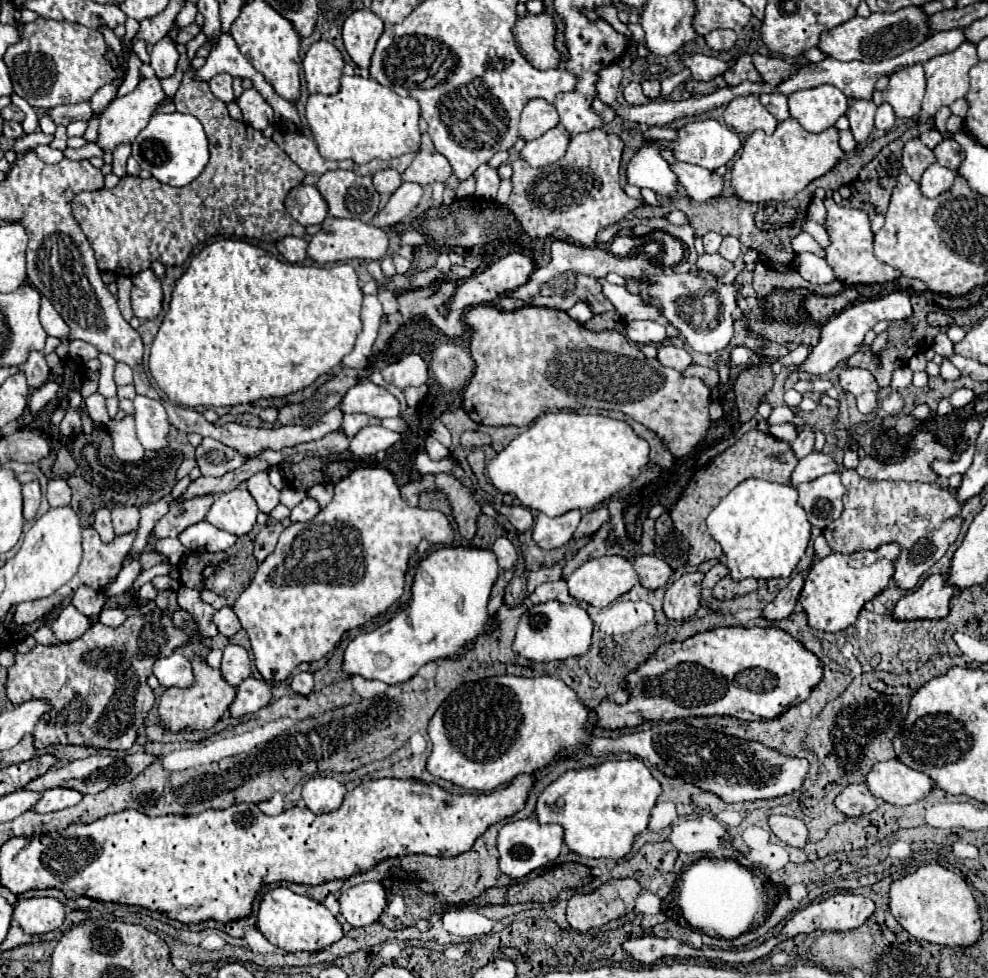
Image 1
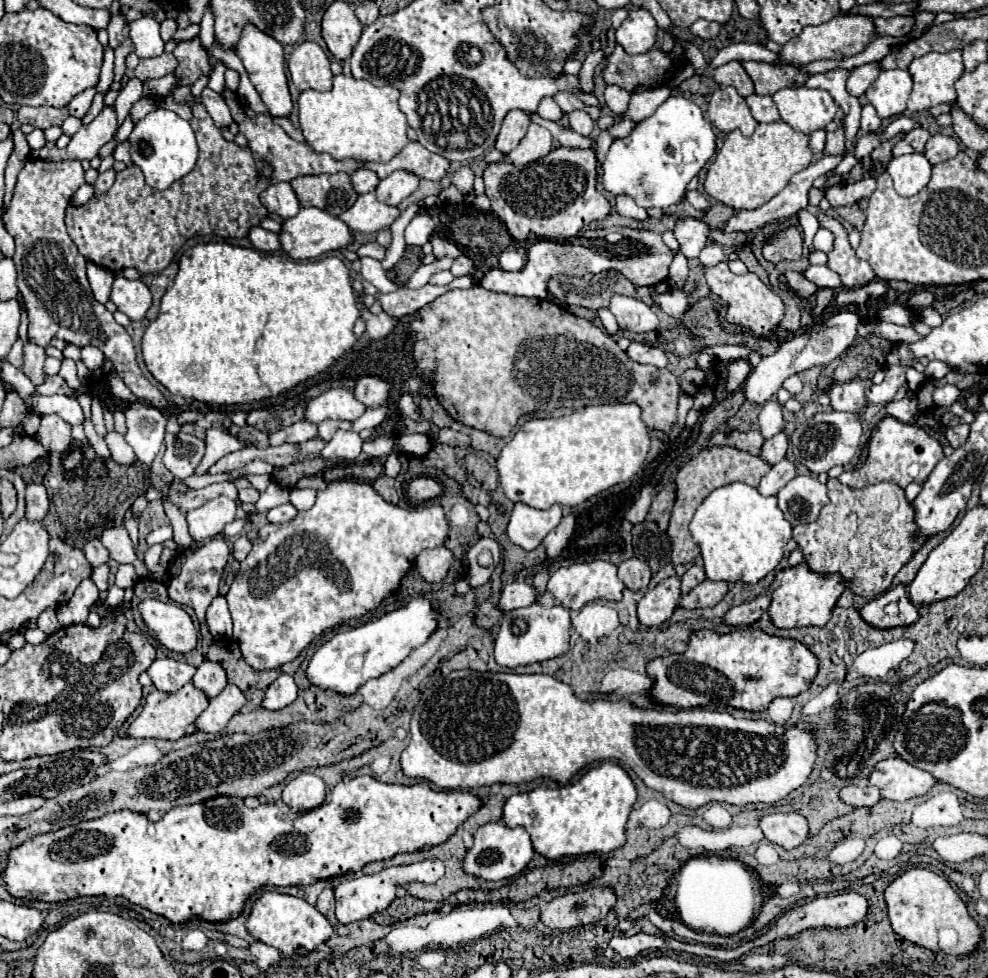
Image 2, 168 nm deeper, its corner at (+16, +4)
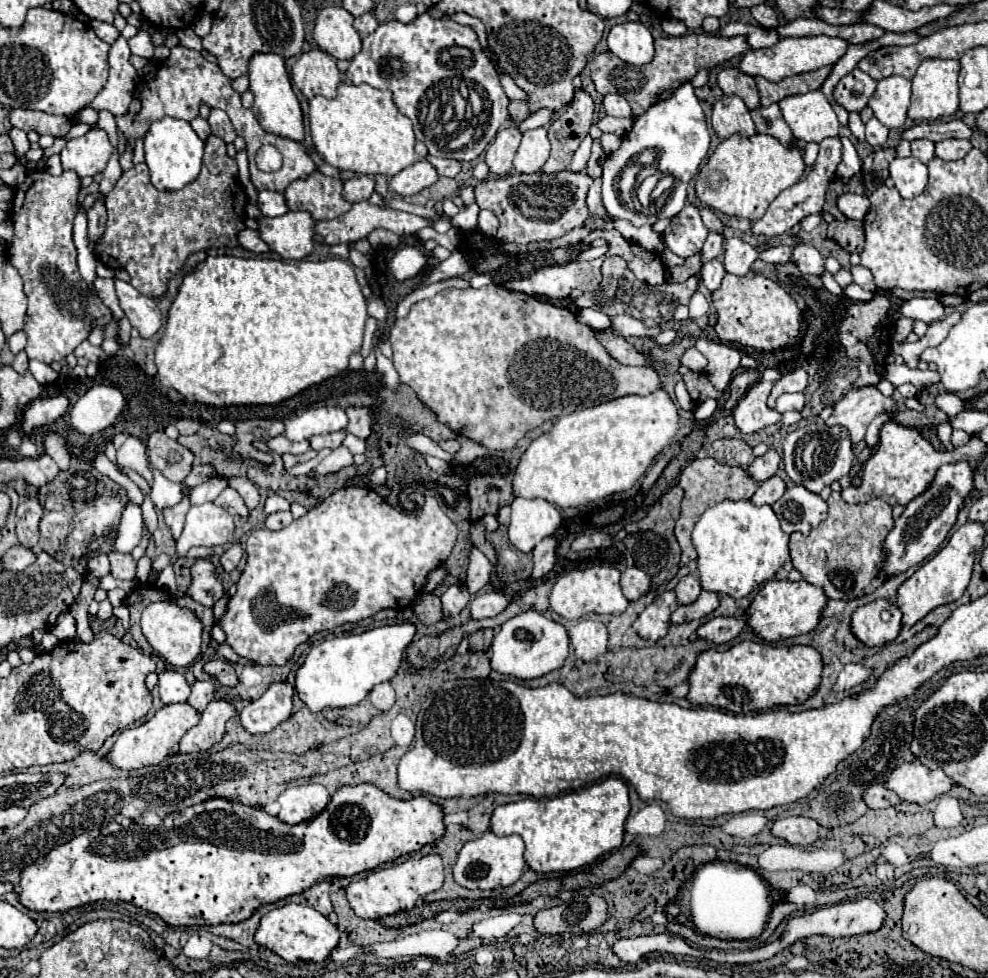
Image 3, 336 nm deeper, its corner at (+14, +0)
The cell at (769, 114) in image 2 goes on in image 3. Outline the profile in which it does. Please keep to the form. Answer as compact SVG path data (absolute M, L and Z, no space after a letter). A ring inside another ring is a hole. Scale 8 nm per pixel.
M772 104L768 108L756 108L750 112L752 114L752 120L756 124L756 132L758 134L770 134L774 136L776 140L780 140L782 144L796 144L788 124L784 122L782 114L780 114L780 108L778 104Z

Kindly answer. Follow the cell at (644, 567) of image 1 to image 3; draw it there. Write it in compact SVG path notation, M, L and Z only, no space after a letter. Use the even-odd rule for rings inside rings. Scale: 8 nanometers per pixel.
M632 566L626 572L622 572L620 586L628 600L638 600L650 590L650 576L644 570Z

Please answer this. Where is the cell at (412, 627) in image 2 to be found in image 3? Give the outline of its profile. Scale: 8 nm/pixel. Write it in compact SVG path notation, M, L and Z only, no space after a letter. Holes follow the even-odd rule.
M406 622L400 626L380 626L362 634L324 640L310 650L304 664L296 672L296 692L300 700L312 712L360 704L376 684L390 680L398 672L404 650L410 646L414 634L416 624Z

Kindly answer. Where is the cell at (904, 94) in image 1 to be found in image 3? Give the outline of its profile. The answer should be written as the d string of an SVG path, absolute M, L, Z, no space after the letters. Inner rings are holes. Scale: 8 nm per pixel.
M888 76L878 82L878 88L874 96L870 98L868 106L874 110L874 116L888 128L902 128L906 120L906 110L910 106L910 94L912 94L912 82L904 76Z

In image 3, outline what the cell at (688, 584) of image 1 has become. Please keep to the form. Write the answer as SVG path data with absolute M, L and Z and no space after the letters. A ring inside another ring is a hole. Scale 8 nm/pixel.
M664 590L652 600L652 604L644 608L644 612L640 612L640 616L634 622L634 630L648 640L664 638L670 628L670 616L676 610L676 606L678 606L676 592Z

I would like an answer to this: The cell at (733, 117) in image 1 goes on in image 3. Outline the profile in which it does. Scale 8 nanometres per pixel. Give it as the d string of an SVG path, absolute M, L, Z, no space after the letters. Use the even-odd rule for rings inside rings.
M722 96L714 104L712 128L720 138L728 138L732 134L740 134L746 138L756 134L750 110L738 96Z

